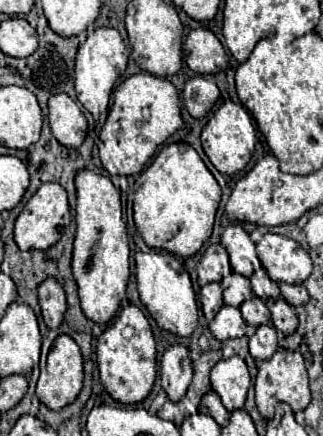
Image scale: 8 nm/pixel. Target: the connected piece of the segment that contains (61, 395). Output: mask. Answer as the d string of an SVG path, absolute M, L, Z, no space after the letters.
M58 336L48 354L46 370L40 374L36 394L50 410L60 410L76 400L84 380L84 360L70 336Z

